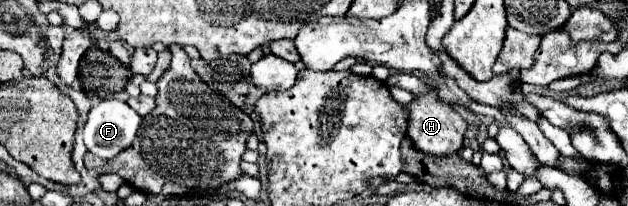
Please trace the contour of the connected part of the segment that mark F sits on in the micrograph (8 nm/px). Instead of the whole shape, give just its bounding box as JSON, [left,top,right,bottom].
[84,99,142,159]

